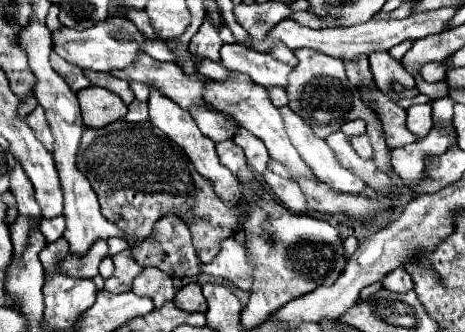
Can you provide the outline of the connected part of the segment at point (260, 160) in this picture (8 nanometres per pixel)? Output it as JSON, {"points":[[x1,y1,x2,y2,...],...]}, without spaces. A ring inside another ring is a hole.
{"points":[[241,129,233,141,235,141,239,147,243,147,247,163,252,171,255,174,263,174,263,171,267,169,267,161,269,161,271,157,269,157,269,151,267,151,267,147,263,145,261,139,255,137,253,133]]}

